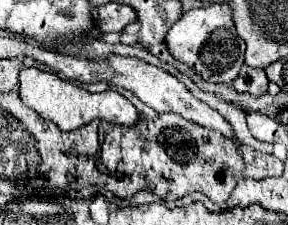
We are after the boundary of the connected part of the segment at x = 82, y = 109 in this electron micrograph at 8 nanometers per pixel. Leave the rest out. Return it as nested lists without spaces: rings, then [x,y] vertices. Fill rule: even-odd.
[[[24,67],[20,71],[20,97],[26,107],[34,109],[44,119],[60,125],[60,129],[64,129],[64,131],[78,129],[82,125],[88,125],[94,119],[104,119],[104,121],[110,121],[116,125],[126,125],[126,127],[136,125],[140,119],[136,107],[126,97],[122,97],[118,91],[90,93],[90,91],[78,87],[76,83],[64,81],[58,75],[40,71],[36,67],[28,67],[28,69]]]

